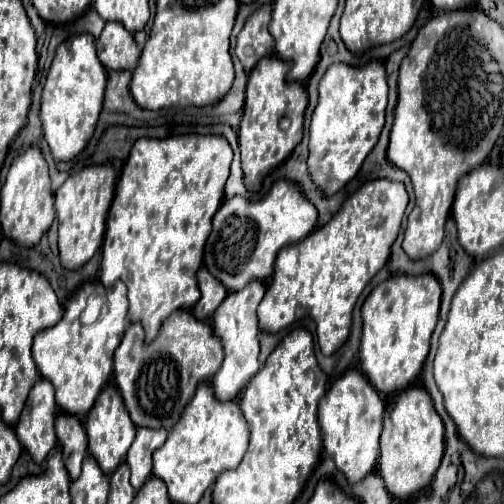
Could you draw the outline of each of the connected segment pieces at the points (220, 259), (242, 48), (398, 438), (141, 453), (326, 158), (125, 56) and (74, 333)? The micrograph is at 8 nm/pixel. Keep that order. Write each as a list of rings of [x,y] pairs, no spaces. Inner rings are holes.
[[[278,180],[262,200],[252,202],[242,196],[224,200],[212,224],[214,228],[204,250],[204,266],[228,292],[238,292],[252,280],[270,280],[278,250],[302,240],[316,226],[316,208],[302,196],[296,184]]]
[[[268,4],[262,6],[258,12],[254,12],[246,20],[242,32],[238,34],[234,50],[236,50],[236,56],[240,58],[242,66],[244,66],[244,72],[250,72],[264,56],[272,54],[274,38],[268,30],[270,12],[272,12],[272,8]]]
[[[412,386],[392,398],[384,412],[384,428],[380,436],[380,460],[378,472],[392,496],[408,500],[424,490],[436,468],[440,466],[444,450],[444,424],[434,410],[430,394],[422,386]]]
[[[138,428],[136,430],[136,440],[128,450],[128,466],[132,470],[132,488],[140,488],[150,476],[152,476],[152,454],[156,448],[160,448],[168,438],[168,430],[158,428]]]
[[[374,60],[360,68],[348,64],[332,64],[328,68],[320,82],[320,100],[312,116],[308,148],[308,172],[322,194],[332,196],[356,176],[384,128],[386,102],[388,84],[382,62]]]
[[[106,22],[100,38],[96,40],[98,58],[108,70],[134,70],[140,58],[140,50],[134,36],[116,22]]]
[[[118,280],[112,288],[104,288],[98,282],[88,282],[82,288],[78,288],[76,294],[66,302],[62,320],[56,326],[36,334],[34,344],[32,344],[32,356],[38,366],[40,376],[54,384],[56,406],[62,412],[78,414],[78,416],[88,414],[96,396],[108,382],[112,374],[112,356],[126,328],[126,316],[128,316],[126,292],[128,290],[122,280]],[[94,292],[106,296],[106,306],[102,308],[102,314],[98,316],[94,324],[84,326],[80,322],[80,312],[86,306],[86,298]]]

